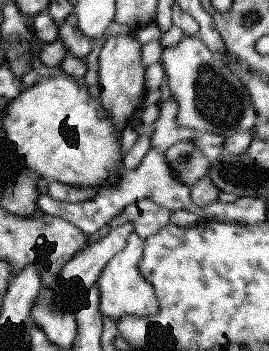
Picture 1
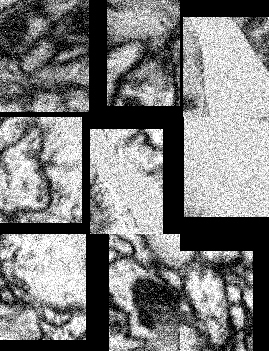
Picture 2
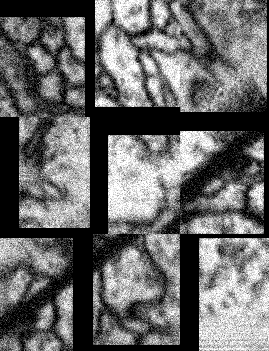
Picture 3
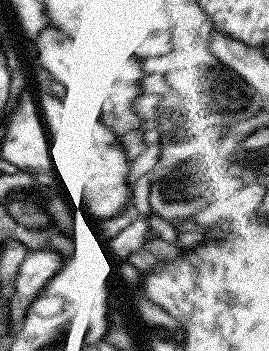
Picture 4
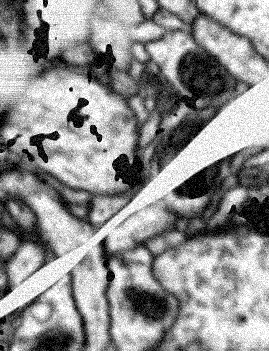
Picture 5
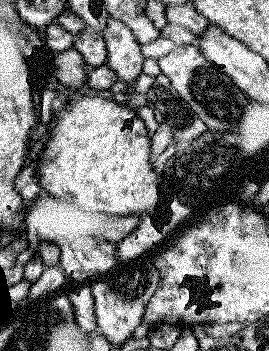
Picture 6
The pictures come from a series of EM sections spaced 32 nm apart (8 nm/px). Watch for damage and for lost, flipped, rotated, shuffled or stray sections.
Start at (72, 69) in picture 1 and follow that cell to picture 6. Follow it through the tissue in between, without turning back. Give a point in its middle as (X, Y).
(102, 79)

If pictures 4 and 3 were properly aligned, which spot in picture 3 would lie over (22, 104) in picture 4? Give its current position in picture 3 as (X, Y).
(60, 122)

